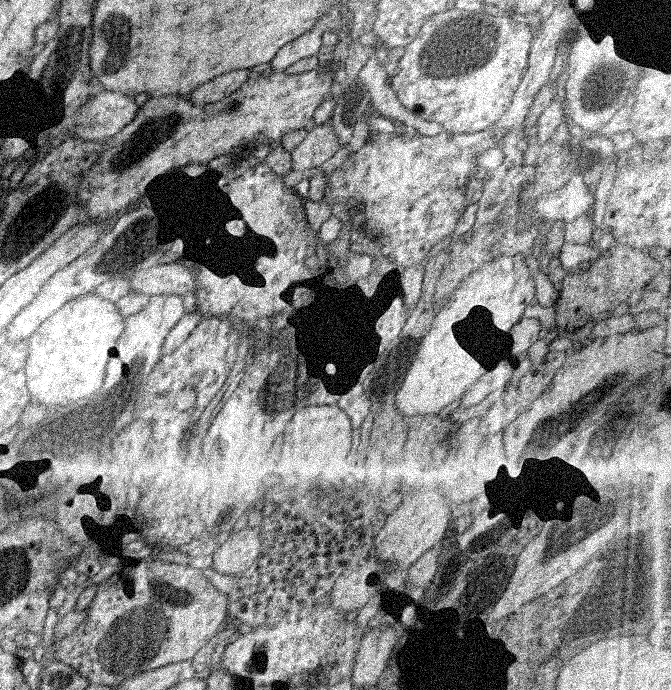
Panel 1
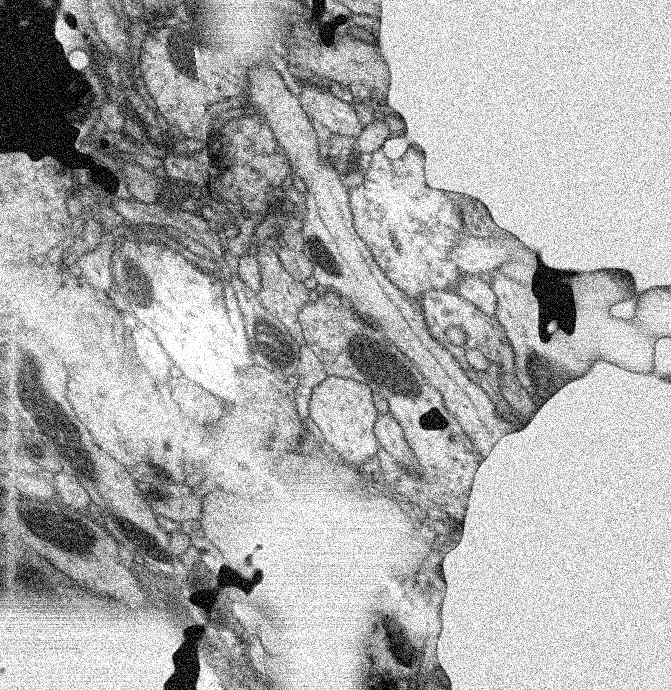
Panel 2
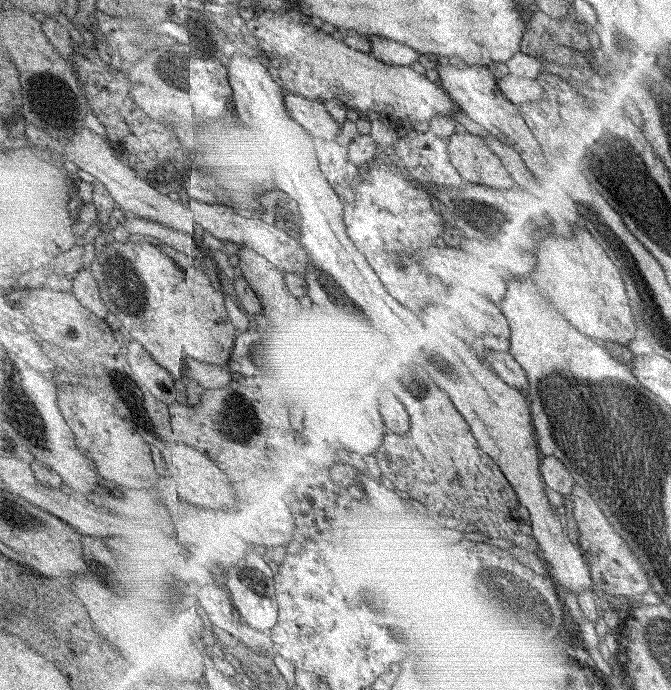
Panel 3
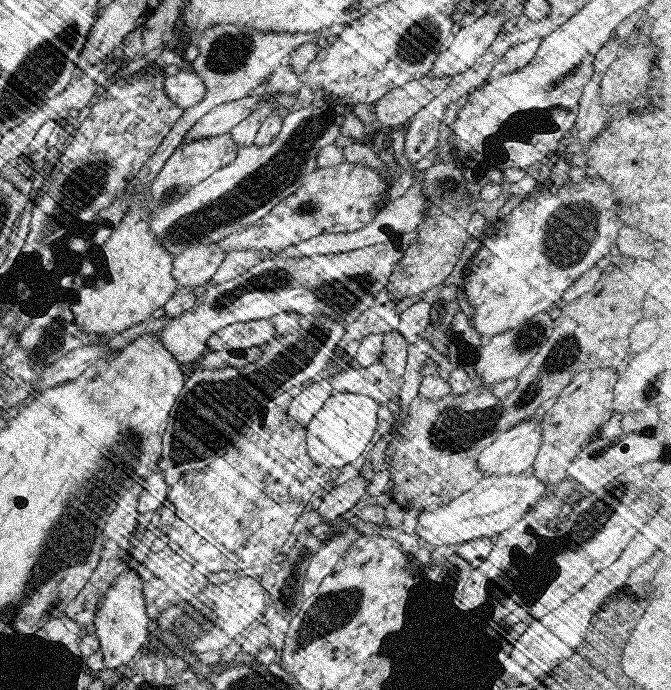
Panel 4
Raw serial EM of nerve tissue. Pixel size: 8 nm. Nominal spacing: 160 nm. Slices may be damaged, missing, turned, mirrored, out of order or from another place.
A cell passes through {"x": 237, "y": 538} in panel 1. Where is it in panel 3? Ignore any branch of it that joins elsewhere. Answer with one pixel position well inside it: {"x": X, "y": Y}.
{"x": 380, "y": 494}

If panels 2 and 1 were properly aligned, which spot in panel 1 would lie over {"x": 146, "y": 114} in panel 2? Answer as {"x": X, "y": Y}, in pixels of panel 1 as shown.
{"x": 530, "y": 104}

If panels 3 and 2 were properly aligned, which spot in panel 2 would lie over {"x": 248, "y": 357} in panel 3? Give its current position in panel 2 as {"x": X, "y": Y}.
{"x": 246, "y": 342}

